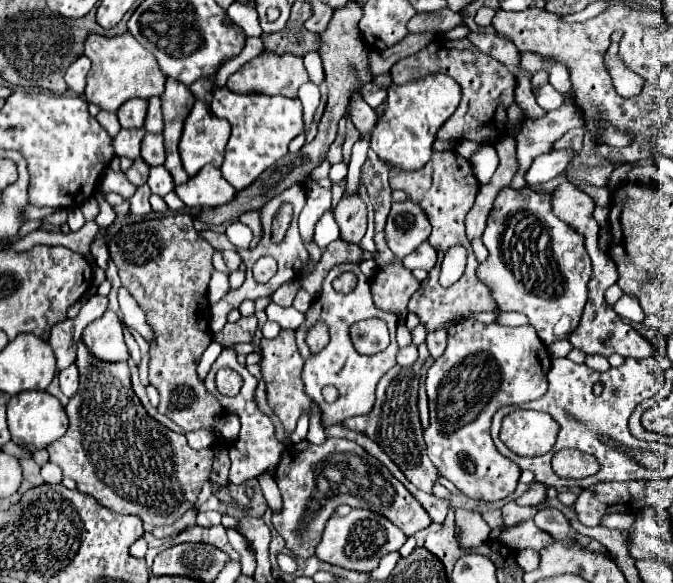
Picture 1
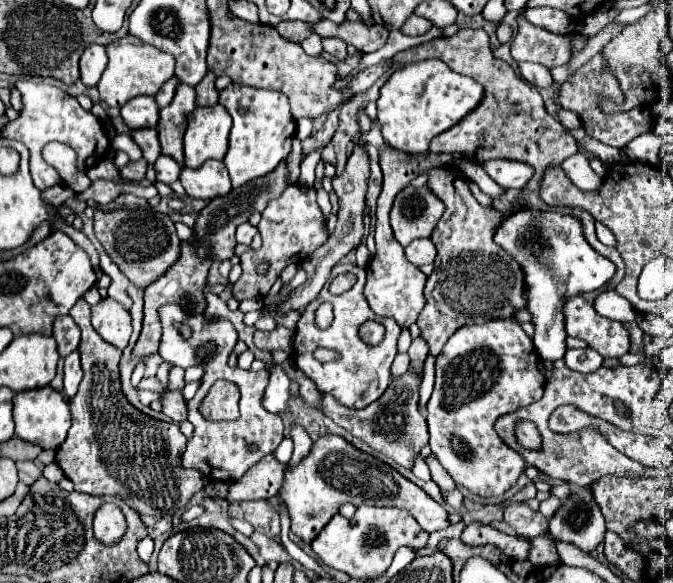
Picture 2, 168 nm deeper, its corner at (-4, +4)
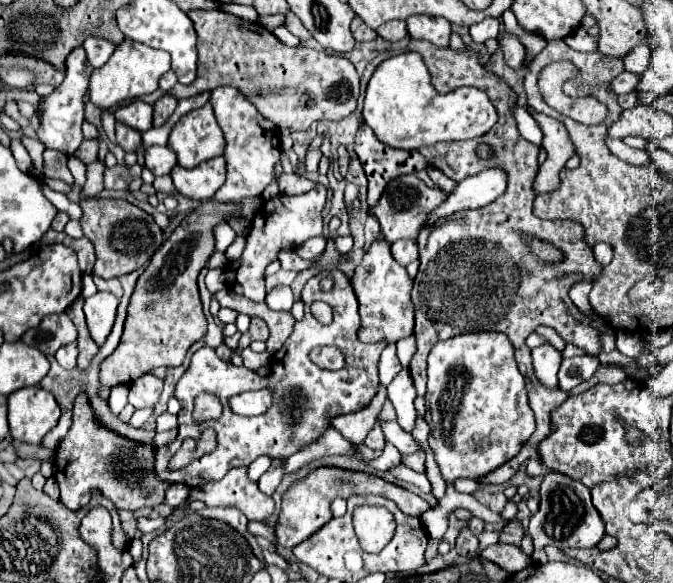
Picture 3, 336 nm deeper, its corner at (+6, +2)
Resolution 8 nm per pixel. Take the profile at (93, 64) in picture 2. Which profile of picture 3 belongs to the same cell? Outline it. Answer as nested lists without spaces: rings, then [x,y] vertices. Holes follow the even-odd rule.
[[[88,36],[84,40],[84,50],[86,50],[86,56],[88,56],[88,62],[98,68],[98,66],[104,66],[108,62],[108,58],[114,54],[116,50],[116,44],[102,38],[102,36]]]

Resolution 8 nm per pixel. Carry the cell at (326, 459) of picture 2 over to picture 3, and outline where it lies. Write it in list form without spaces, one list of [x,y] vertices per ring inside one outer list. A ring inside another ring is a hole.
[[[318,468],[318,470],[310,472],[304,480],[292,484],[292,488],[284,494],[282,508],[280,508],[278,522],[276,522],[276,536],[278,536],[280,546],[292,550],[294,546],[298,546],[306,538],[310,538],[316,530],[320,530],[332,518],[330,502],[336,496],[348,498],[350,494],[380,494],[384,498],[390,498],[400,510],[404,510],[404,514],[412,514],[412,516],[422,516],[430,508],[430,504],[426,500],[422,500],[420,496],[416,496],[396,484],[390,484],[378,476],[350,472],[350,470],[342,470],[342,468]]]

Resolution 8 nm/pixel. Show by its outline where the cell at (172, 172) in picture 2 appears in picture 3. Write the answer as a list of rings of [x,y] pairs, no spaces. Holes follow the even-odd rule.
[[[150,146],[146,152],[146,166],[152,170],[154,176],[170,174],[170,170],[176,166],[176,152],[168,146]]]

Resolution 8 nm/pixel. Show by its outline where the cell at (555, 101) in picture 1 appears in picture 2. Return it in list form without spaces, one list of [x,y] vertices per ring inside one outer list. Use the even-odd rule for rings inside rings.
[[[520,62],[518,64],[520,74],[526,82],[530,82],[536,88],[550,88],[554,84],[554,78],[550,76],[550,70],[544,68],[542,64],[534,64],[534,62]]]

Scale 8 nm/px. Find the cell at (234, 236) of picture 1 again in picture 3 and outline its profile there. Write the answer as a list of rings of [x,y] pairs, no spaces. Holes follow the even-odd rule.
[[[220,222],[214,226],[214,242],[216,242],[216,250],[220,252],[226,252],[226,248],[234,242],[236,238],[236,232],[226,224],[226,222]]]

